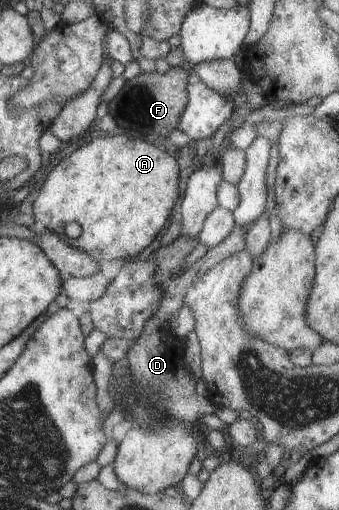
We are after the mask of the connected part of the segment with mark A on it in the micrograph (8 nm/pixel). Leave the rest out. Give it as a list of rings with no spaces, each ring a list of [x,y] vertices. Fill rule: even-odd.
[[[114,135],[107,138],[95,138],[89,144],[77,148],[67,158],[62,158],[45,178],[39,194],[32,202],[32,212],[36,226],[55,232],[59,240],[69,244],[85,254],[90,254],[95,262],[114,258],[137,256],[151,241],[157,232],[165,226],[167,218],[178,196],[179,168],[173,156],[156,143],[148,144],[141,138]],[[69,223],[79,224],[81,233],[75,239],[63,233],[63,227]]]

